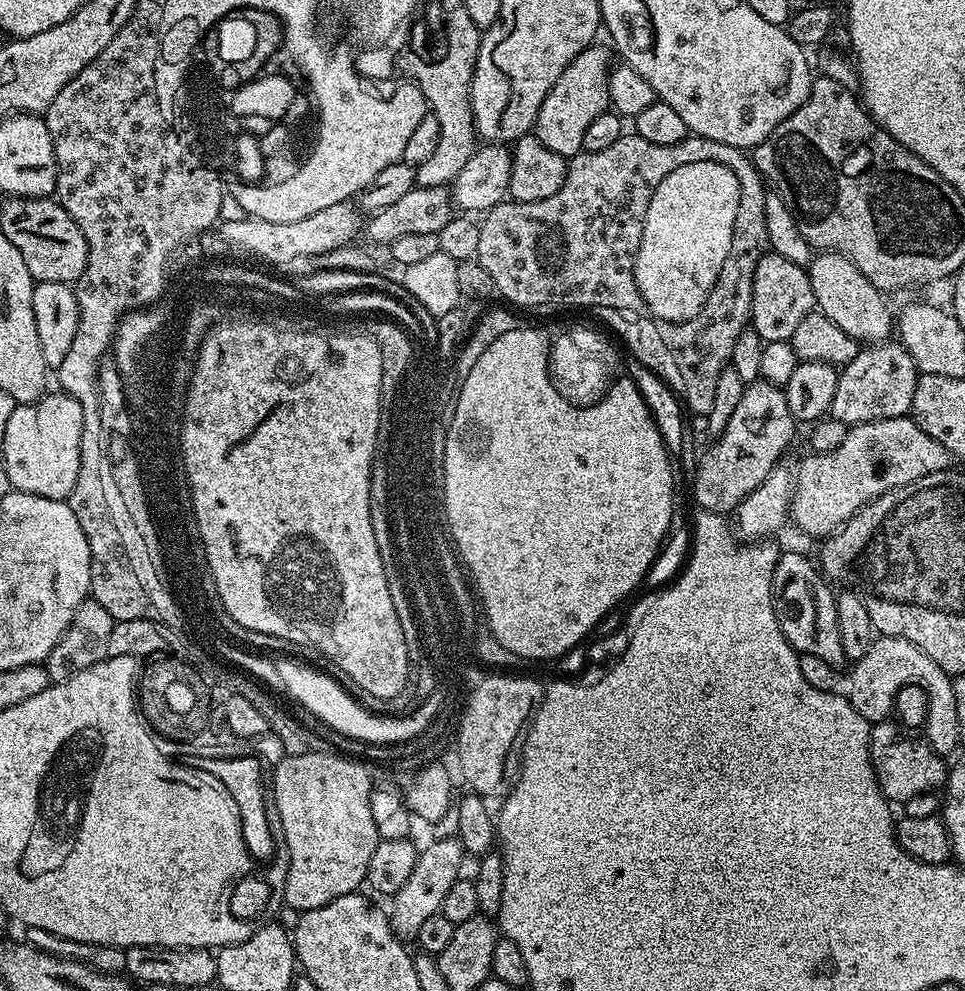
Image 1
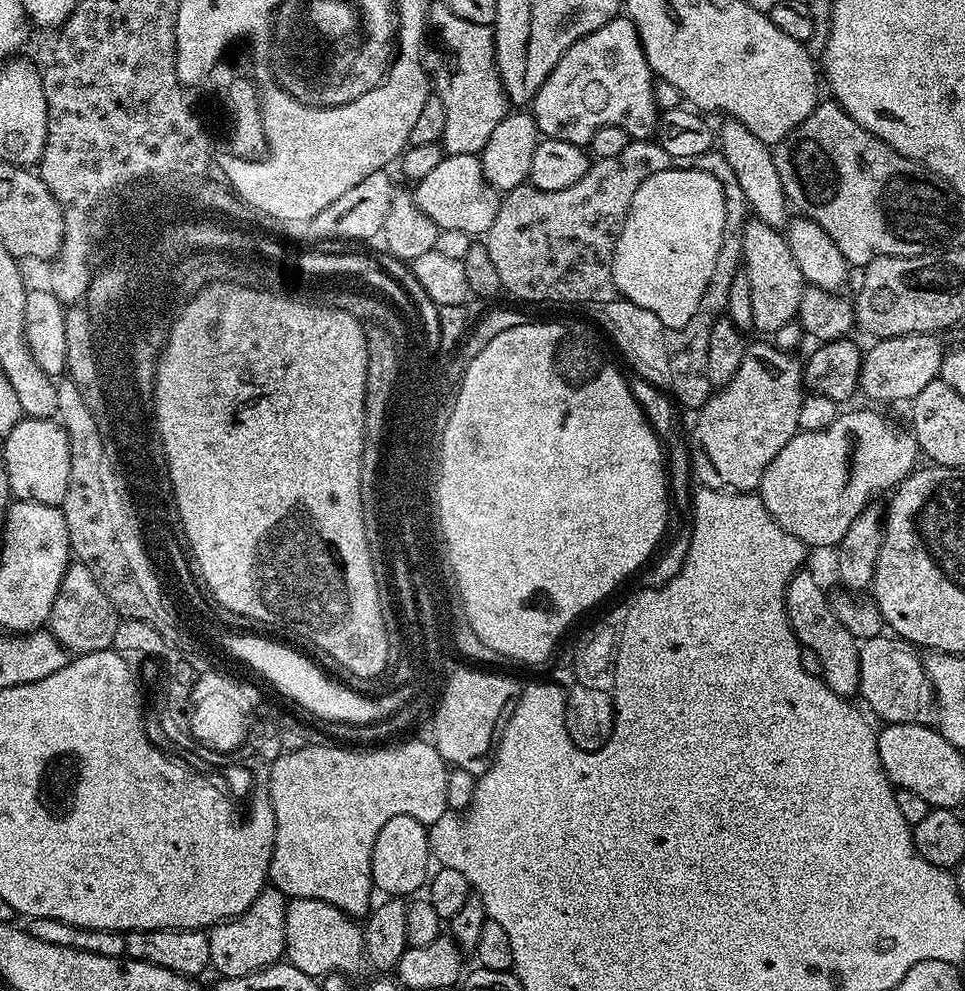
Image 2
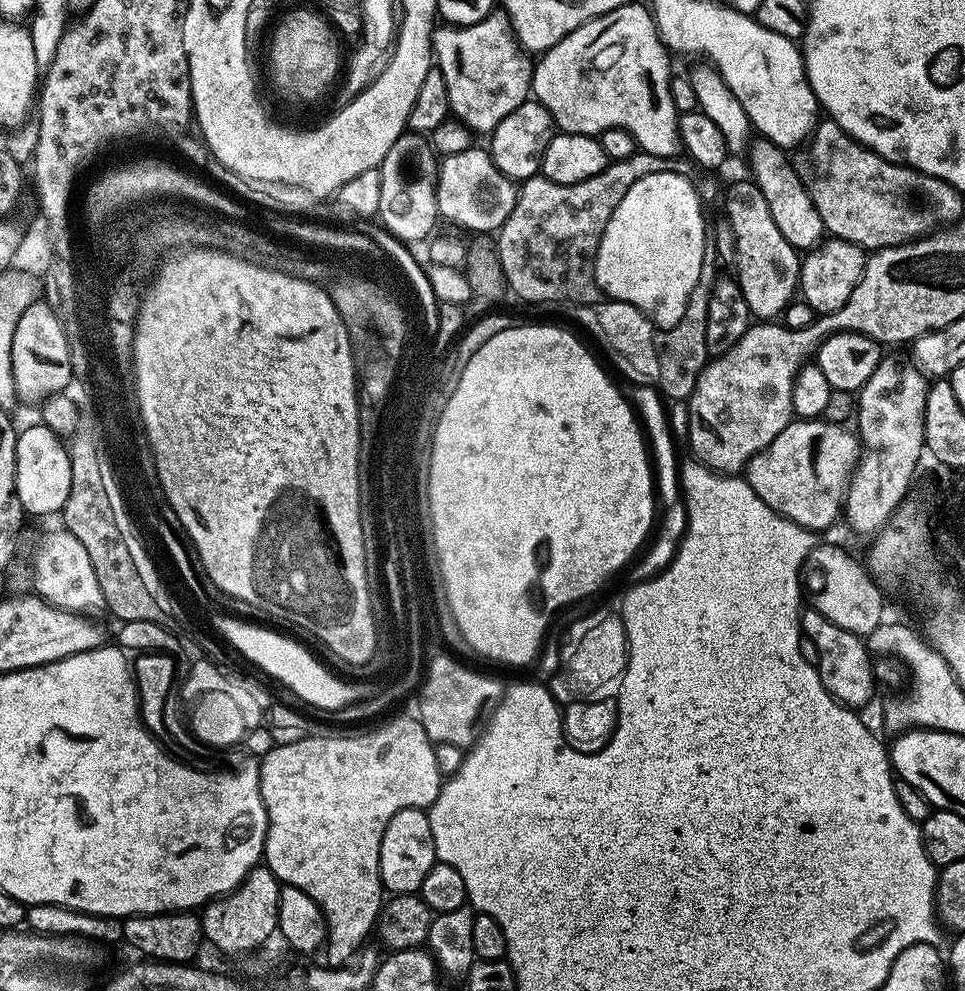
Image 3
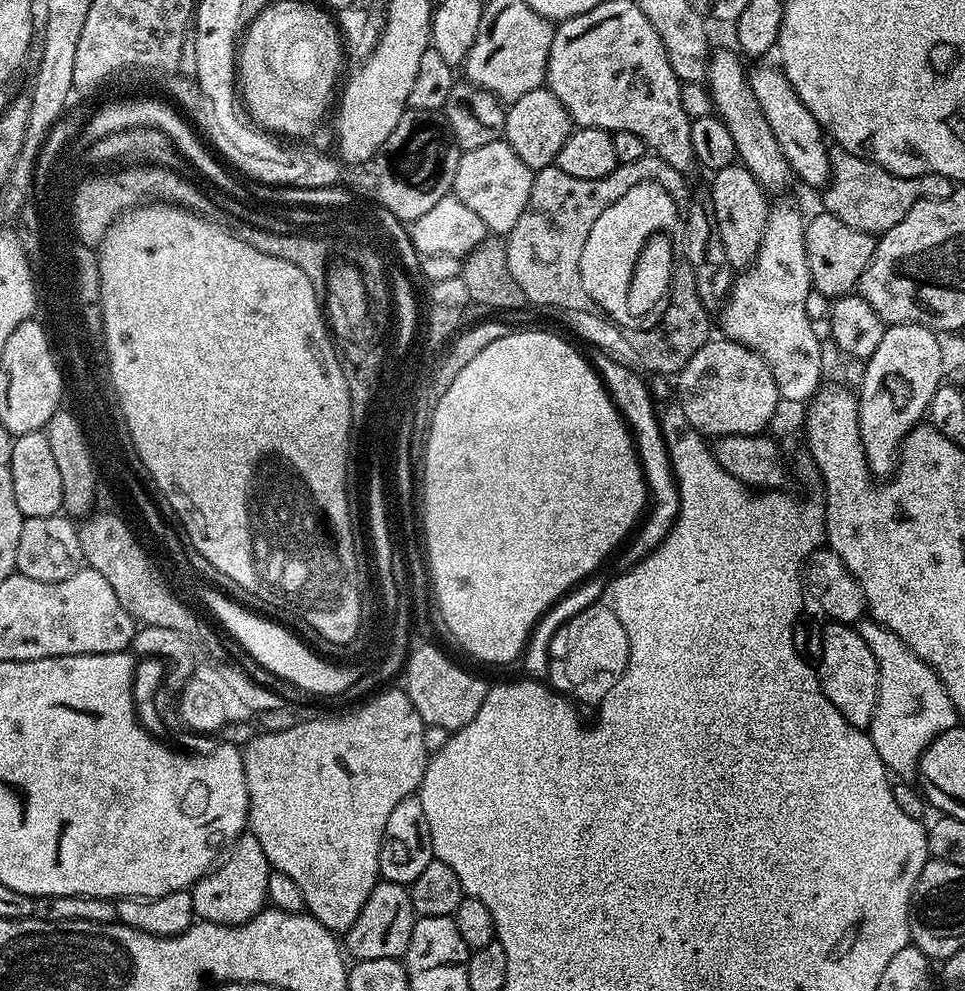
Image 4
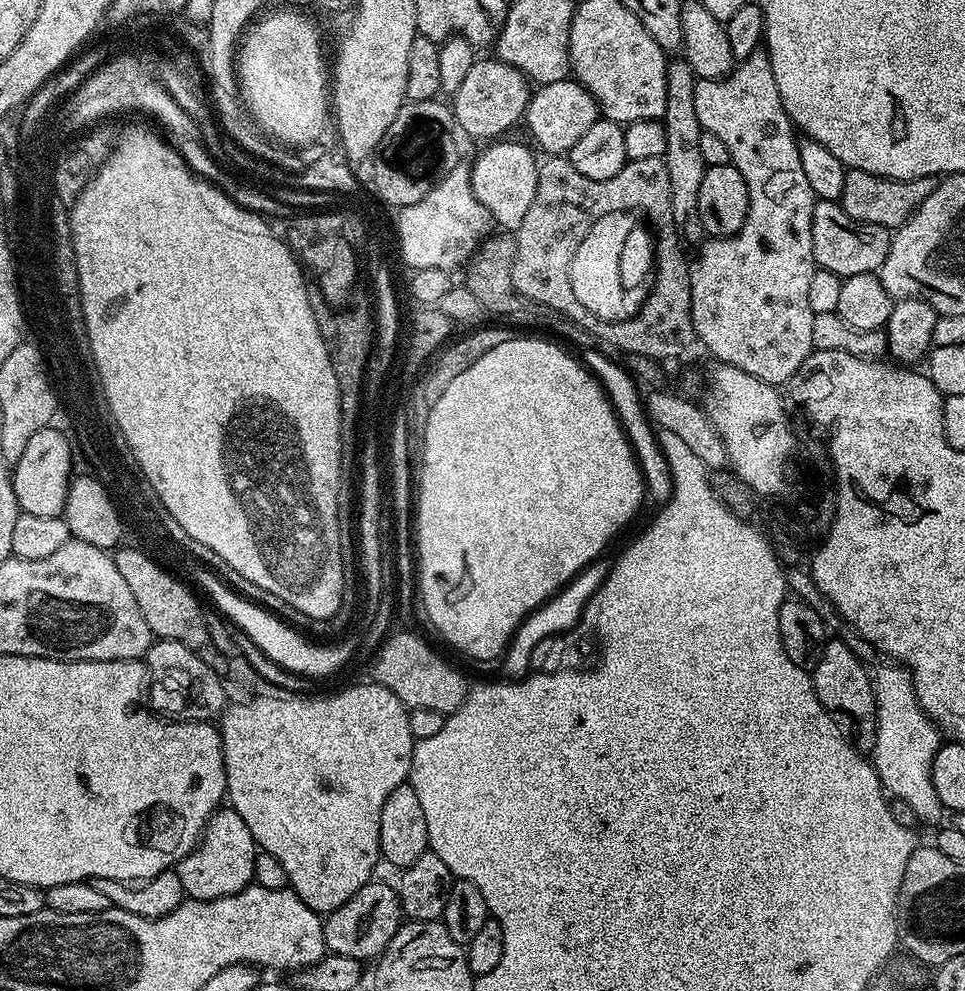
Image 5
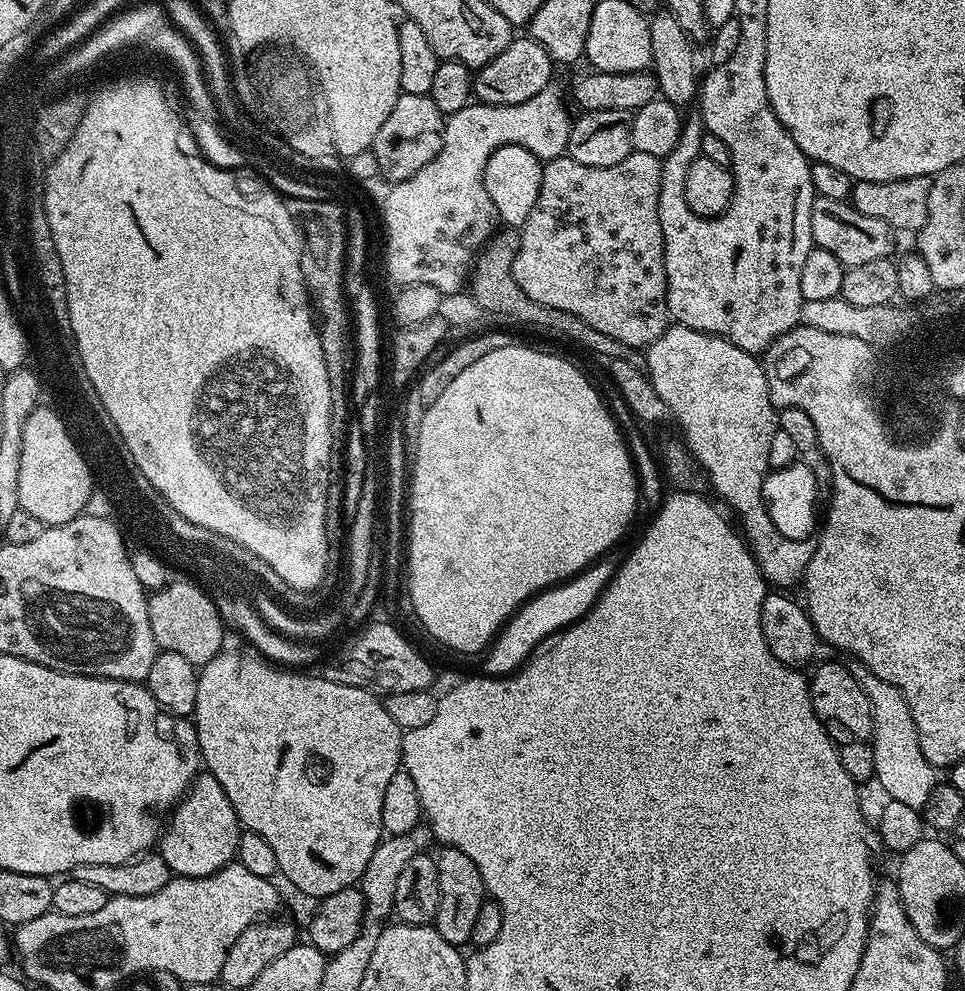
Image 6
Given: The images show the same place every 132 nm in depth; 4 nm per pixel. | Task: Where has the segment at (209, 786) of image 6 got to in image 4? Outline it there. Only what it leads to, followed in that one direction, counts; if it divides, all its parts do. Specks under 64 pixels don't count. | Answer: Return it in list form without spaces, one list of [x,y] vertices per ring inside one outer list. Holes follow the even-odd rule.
[[[250,834],[238,837],[227,849],[218,867],[192,885],[190,891],[196,920],[215,924],[245,924],[247,920],[264,911],[268,904],[268,887],[270,874],[273,871],[272,865],[266,858],[266,850],[262,850],[258,838]]]

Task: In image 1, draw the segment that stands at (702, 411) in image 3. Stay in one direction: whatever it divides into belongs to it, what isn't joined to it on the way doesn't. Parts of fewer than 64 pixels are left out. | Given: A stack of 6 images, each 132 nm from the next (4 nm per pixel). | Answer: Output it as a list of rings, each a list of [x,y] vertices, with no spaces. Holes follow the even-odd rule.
[[[757,380],[744,390],[742,401],[712,446],[703,454],[694,482],[694,498],[703,511],[728,514],[749,496],[779,465],[782,452],[789,446],[796,421],[790,414],[784,391],[779,385]]]

